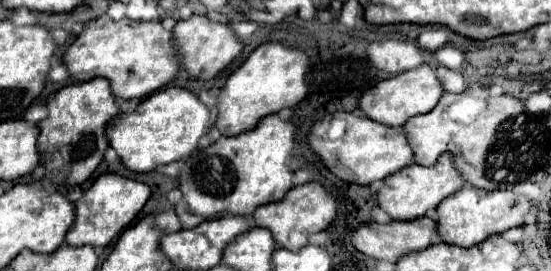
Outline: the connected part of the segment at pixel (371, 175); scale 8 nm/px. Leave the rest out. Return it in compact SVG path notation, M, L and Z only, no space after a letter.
M347 111L325 115L319 123L315 123L311 129L309 143L311 149L335 175L359 185L369 185L373 181L385 179L387 175L393 175L395 171L401 171L403 167L411 165L415 159L415 153L411 151L403 129L387 127Z

